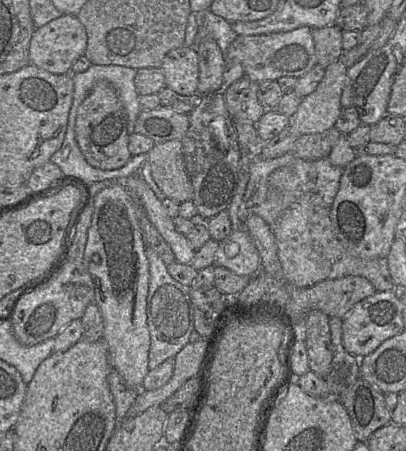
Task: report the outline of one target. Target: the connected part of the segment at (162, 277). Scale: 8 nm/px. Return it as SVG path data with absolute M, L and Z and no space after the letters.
M146 248L149 262L149 291L147 296L147 325L150 333L148 368L154 369L175 355L189 342L194 329L194 310L190 287L176 281L167 270L164 261L150 248Z

